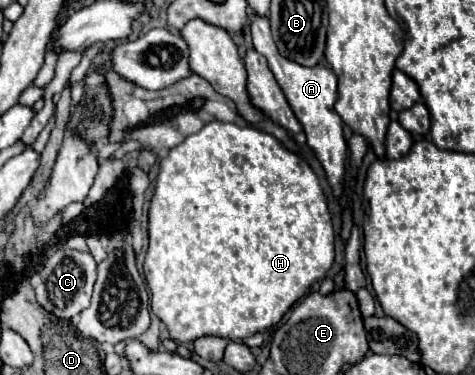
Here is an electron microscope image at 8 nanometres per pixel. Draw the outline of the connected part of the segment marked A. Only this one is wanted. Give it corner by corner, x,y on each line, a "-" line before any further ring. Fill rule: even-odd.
251,16
251,36
253,36
253,46
259,54
263,54
269,62
271,72
275,74
281,90
287,96
287,102
291,104
297,120
303,124
303,130
307,134
307,144
309,148
317,154
319,162
323,164
329,184
333,186
333,194
341,194
341,180
345,174
345,158
347,158
347,142
343,138
343,122
333,110
333,104
337,100
337,76
331,68
317,64
313,68
305,68
301,64
293,64
293,60
285,60
277,52
277,46
273,44
271,30
269,30
269,20
261,16

